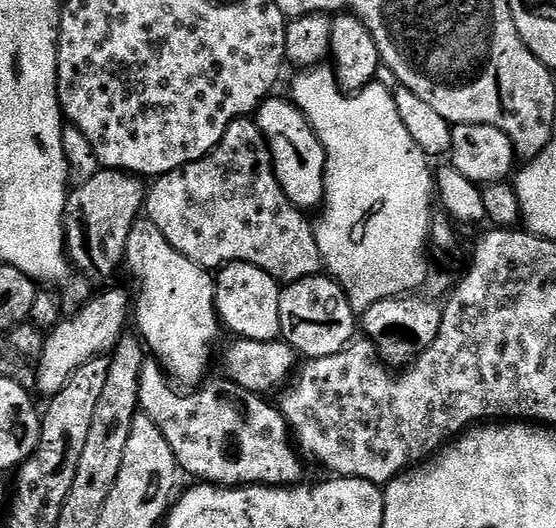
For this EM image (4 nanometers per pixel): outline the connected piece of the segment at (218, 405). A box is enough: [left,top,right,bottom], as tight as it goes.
[138,358,303,488]

